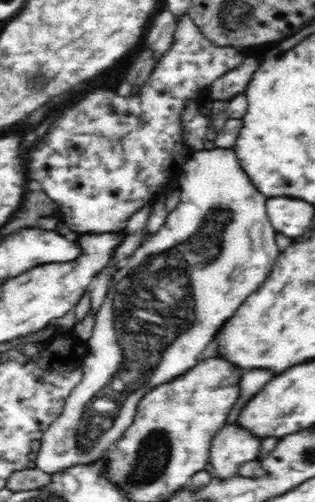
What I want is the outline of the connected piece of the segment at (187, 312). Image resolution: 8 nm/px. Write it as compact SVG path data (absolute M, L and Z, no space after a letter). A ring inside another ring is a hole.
M213 148L211 150L192 152L191 157L182 166L182 173L178 179L178 183L178 187L181 189L180 201L175 209L167 215L164 227L144 240L140 244L140 247L130 257L127 257L126 265L118 268L110 280L107 296L104 298L102 305L97 309L97 314L95 315L92 336L85 341L86 358L84 358L82 363L82 366L84 366L83 379L72 389L71 395L68 395L67 403L64 405L60 417L48 426L48 429L44 431L43 436L36 444L37 468L45 473L54 475L64 472L64 469L74 467L74 465L86 465L104 459L106 451L130 427L143 395L148 393L152 388L162 385L162 383L168 383L168 381L184 375L184 373L190 371L197 364L196 355L206 349L206 345L212 341L212 335L216 335L218 327L222 327L234 315L234 311L244 303L244 299L248 295L252 295L264 283L262 279L266 279L270 275L270 271L272 271L278 255L281 254L276 240L274 240L276 230L274 230L268 219L266 209L267 199L260 199L260 195L256 195L256 191L252 191L252 182L245 175L245 171L241 169L240 162L233 148ZM164 299L180 299L180 307L176 309L176 305L166 305Z

